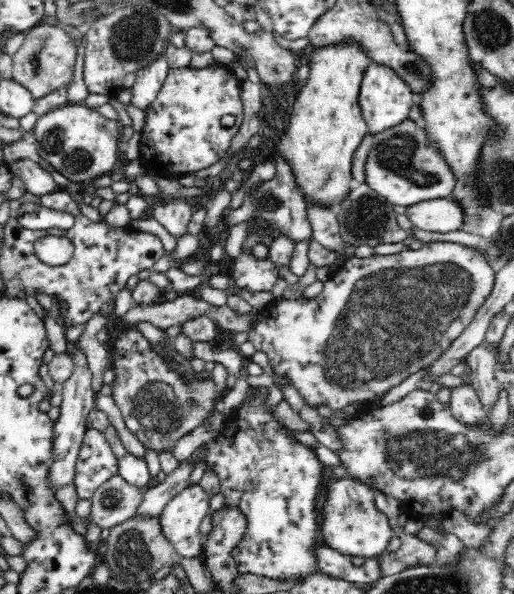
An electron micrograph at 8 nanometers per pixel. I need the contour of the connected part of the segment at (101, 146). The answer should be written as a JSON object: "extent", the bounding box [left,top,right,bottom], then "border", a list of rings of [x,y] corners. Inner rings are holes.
{"extent":[34,104,120,183],"border":[[[84,104],[62,105],[39,116],[34,129],[36,150],[70,181],[83,183],[108,173],[118,160],[120,123]]]}

